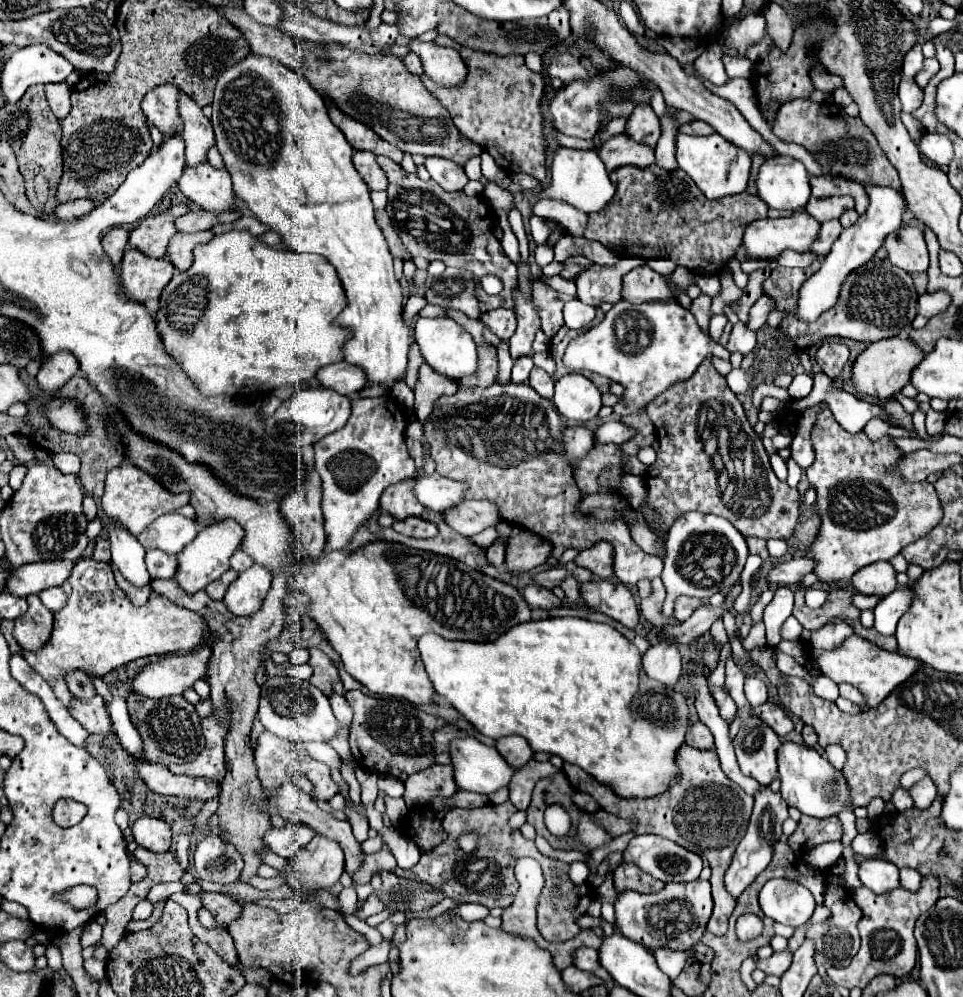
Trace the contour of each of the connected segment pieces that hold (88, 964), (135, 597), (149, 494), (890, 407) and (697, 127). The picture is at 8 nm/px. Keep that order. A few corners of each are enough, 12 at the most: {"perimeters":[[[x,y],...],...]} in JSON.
{"perimeters":[[[90,958],[84,970],[92,980],[106,978],[106,962]],[[114,564],[114,576],[134,606],[144,606],[150,598],[151,586],[134,588],[122,578]],[[136,466],[108,472],[102,510],[138,536],[188,504]],[[892,400],[884,406],[900,426],[914,430],[912,414]],[[698,120],[682,126],[686,134],[712,134],[712,128]]]}

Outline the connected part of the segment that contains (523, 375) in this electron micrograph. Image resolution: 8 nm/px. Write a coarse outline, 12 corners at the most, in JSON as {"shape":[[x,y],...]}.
{"shape":[[530,356],[518,358],[512,368],[514,384],[528,384],[534,368]]}

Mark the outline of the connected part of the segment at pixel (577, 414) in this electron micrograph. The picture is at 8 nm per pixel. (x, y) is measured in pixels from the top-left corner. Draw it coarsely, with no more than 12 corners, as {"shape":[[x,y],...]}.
{"shape":[[582,374],[556,382],[554,406],[570,424],[592,420],[602,394]]}

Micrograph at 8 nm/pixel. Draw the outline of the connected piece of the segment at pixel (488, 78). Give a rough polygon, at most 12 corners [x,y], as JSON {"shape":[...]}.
{"shape":[[474,52],[456,128],[502,170],[546,178],[542,74],[520,54]]}

